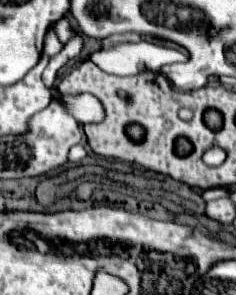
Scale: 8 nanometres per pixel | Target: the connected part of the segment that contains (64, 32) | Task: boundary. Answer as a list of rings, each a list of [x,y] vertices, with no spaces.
[[[62,18],[60,22],[56,22],[56,26],[54,26],[54,32],[56,32],[56,36],[58,36],[58,40],[62,42],[62,44],[66,44],[68,40],[70,40],[70,22],[68,22],[68,18]]]

